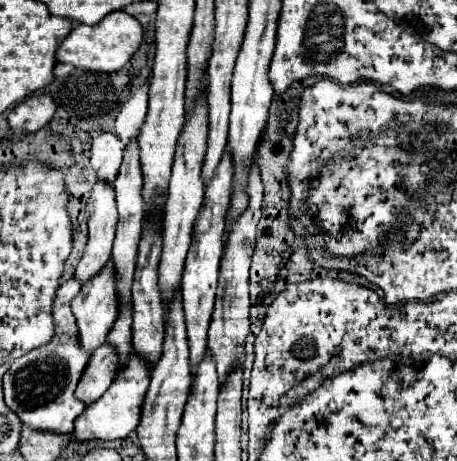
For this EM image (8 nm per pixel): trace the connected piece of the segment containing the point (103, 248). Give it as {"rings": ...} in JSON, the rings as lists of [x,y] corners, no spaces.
{"rings":[[[96,182],[92,196],[86,204],[86,214],[88,214],[88,244],[74,272],[74,278],[78,278],[82,286],[88,284],[94,276],[98,276],[98,272],[110,260],[112,254],[118,212],[114,202],[114,188],[110,184]]]}

